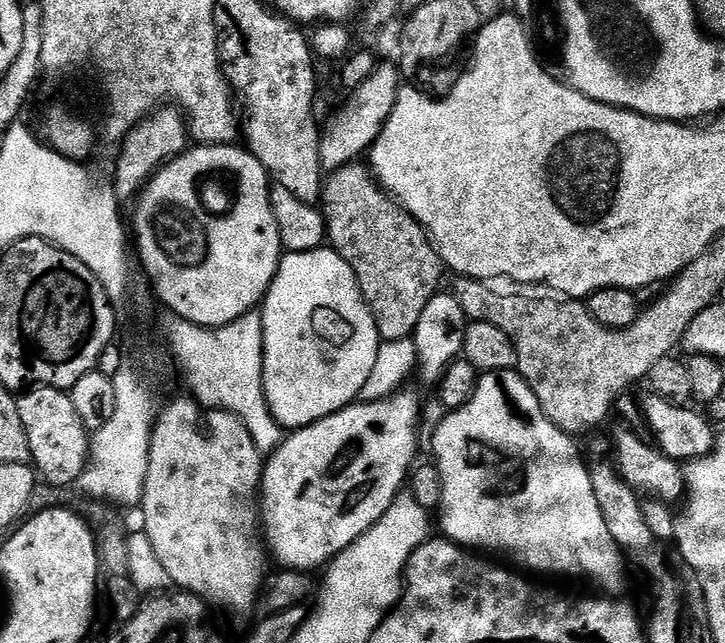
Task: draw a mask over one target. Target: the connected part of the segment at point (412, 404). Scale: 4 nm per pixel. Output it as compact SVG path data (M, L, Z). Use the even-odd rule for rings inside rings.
M396 391L392 396L376 403L353 402L342 411L330 414L310 426L295 429L291 434L285 435L280 445L276 447L276 451L267 457L262 481L262 536L271 555L273 557L276 555L284 563L281 565L285 569L305 574L311 573L313 571L311 568L323 569L339 552L346 550L346 546L353 544L358 537L366 534L366 530L370 530L370 526L377 524L382 514L386 514L386 510L390 510L392 503L401 495L400 487L403 484L405 487L410 476L410 469L417 463L416 447L420 444L420 396L416 392L406 391Z

